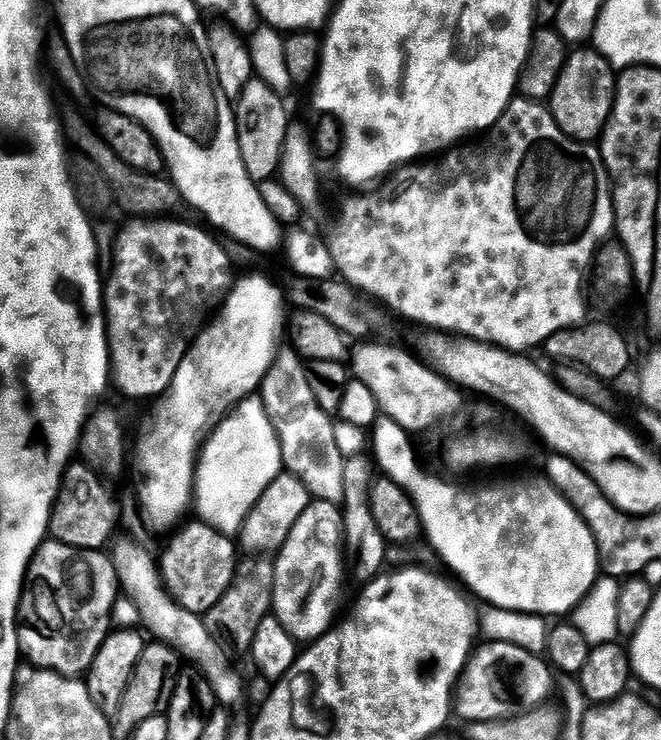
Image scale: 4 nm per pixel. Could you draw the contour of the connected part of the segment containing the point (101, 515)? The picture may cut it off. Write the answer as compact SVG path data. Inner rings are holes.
M73 463L65 471L60 486L60 495L52 507L50 536L57 545L65 548L79 548L85 554L95 554L113 539L112 531L120 520L120 508L112 492L100 481L101 475L87 463Z

